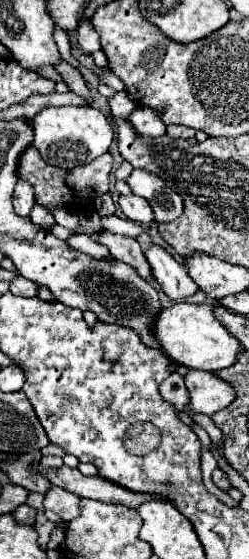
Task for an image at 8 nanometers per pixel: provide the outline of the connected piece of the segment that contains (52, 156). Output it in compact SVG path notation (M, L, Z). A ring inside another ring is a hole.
M57 106L45 108L33 118L35 140L33 146L39 150L47 164L71 170L79 164L87 164L97 156L105 154L113 142L113 128L105 114L91 106Z

